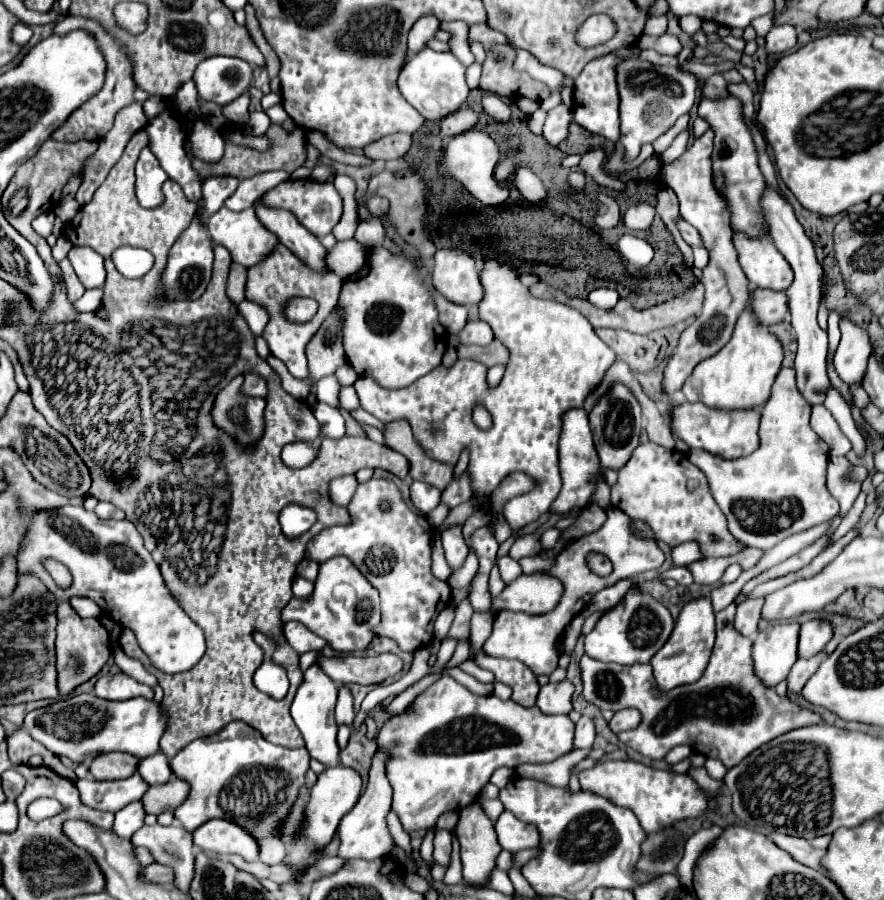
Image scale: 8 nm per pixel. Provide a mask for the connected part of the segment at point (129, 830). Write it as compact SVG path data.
M132 802L128 806L124 806L120 812L116 812L116 818L114 818L114 832L122 838L132 838L132 834L144 826L144 818L146 818L146 812L144 812L144 806L142 802Z

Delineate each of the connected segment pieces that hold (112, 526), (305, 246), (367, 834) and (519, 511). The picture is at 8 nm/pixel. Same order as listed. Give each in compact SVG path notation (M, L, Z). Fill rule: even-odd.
M82 506L36 512L18 554L18 570L36 574L58 600L70 600L72 596L94 600L104 614L108 612L114 622L136 634L152 664L166 674L184 672L204 656L206 644L200 626L196 626L172 598L158 564L144 548L142 536L130 520L100 520ZM46 558L68 566L72 574L70 588L62 590L52 582L44 568Z
M260 198L254 202L254 210L258 220L270 232L274 232L280 238L280 242L288 250L292 250L302 262L306 262L314 270L328 270L324 262L328 250L320 244L320 240L314 234L310 234L304 226L298 224L296 216L292 216L288 210L266 206L260 202Z
M378 750L374 760L372 760L370 780L368 780L366 792L360 796L356 806L346 816L342 816L342 820L336 828L336 836L340 840L338 856L344 860L348 860L348 858L374 860L380 856L388 856L396 846L390 832L388 832L388 824L386 824L386 816L388 816L390 804L392 804L392 788L388 784L386 772L384 772L384 762L386 762L386 752Z
M486 258L482 270L482 286L484 286L484 298L480 302L480 320L488 322L494 330L494 336L502 340L510 350L510 362L506 366L506 374L496 388L490 388L486 384L486 374L482 374L482 366L468 364L468 360L458 360L452 368L438 366L402 390L382 388L372 378L358 378L354 382L354 388L360 398L360 406L366 412L374 414L376 418L384 422L394 422L400 418L408 420L414 436L420 440L420 444L424 446L430 458L456 464L460 452L464 448L470 448L468 468L472 474L472 488L478 498L490 498L492 490L496 490L496 486L512 472L520 470L536 478L538 480L536 492L516 496L504 506L504 516L510 522L512 530L516 530L538 520L542 514L550 512L550 504L556 500L562 488L562 478L558 470L558 438L562 432L562 416L570 408L582 408L586 394L600 382L602 374L616 360L616 354L596 336L590 322L578 310L560 302L534 298L530 290L520 284L520 276L516 268L510 266L508 262ZM474 404L484 404L488 408L488 412L494 418L494 428L480 430L472 422Z

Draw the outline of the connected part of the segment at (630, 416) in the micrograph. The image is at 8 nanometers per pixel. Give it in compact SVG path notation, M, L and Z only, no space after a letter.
M616 382L608 390L608 394L600 396L600 400L594 404L590 412L590 426L594 432L594 442L596 442L596 450L602 466L620 470L632 456L634 448L638 446L638 436L642 430L642 412L636 396L624 384Z

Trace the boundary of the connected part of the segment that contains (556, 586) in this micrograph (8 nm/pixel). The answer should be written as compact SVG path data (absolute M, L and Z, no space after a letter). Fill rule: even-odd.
M538 572L528 576L522 574L492 600L492 612L512 610L526 614L546 614L558 604L560 594L560 580Z

